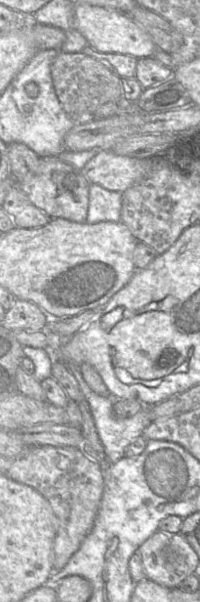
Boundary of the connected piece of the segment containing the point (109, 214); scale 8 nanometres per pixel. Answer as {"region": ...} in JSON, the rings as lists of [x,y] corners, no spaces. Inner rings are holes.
{"region":[[[91,184],[89,189],[89,207],[86,222],[121,221],[123,193],[110,191],[97,184]]]}

